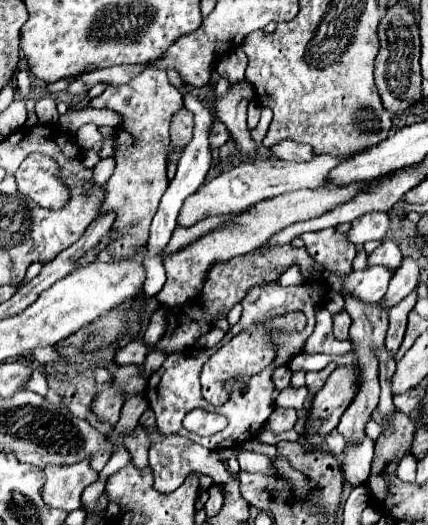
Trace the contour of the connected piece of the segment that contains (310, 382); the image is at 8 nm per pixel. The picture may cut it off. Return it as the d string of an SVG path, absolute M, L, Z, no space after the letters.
M335 362L329 363L327 368L323 368L321 372L307 372L307 390L309 390L309 394L307 394L307 400L305 400L305 404L303 404L303 408L311 408L311 400L313 400L313 396L323 388L323 384L325 384L325 380L327 380L327 376L331 374L331 370L336 368L337 364Z

